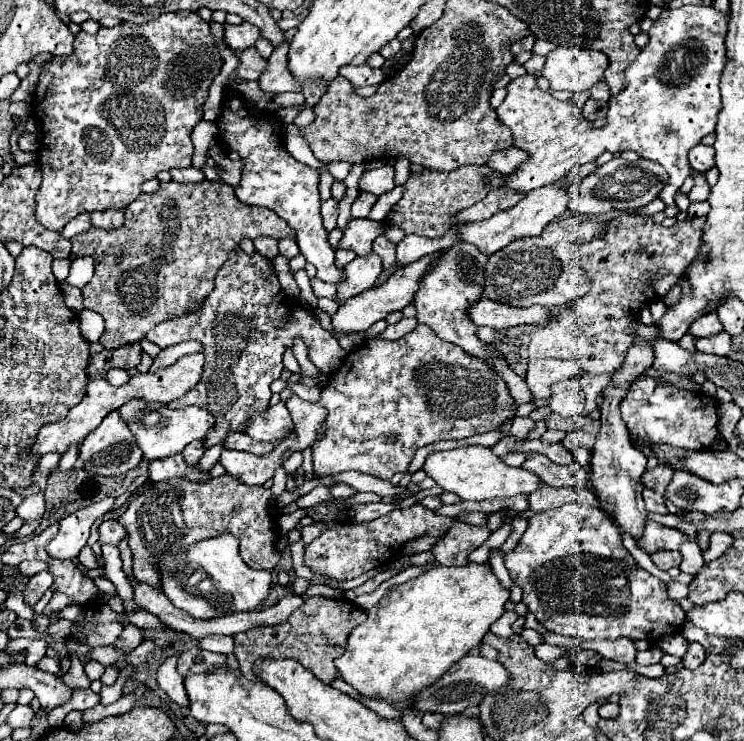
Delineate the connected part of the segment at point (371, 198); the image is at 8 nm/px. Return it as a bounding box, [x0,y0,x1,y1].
[351,193,377,217]

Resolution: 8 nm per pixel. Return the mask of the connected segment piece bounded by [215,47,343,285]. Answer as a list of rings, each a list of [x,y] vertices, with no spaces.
[[[249,47],[245,51],[235,51],[239,57],[239,67],[233,71],[225,85],[225,99],[221,105],[221,115],[217,117],[217,129],[219,129],[219,143],[227,151],[237,151],[243,161],[243,175],[239,181],[239,201],[247,205],[261,205],[271,211],[275,211],[281,219],[287,221],[287,225],[295,231],[295,241],[299,245],[301,255],[307,259],[307,263],[317,267],[317,279],[325,283],[341,283],[343,271],[335,267],[333,263],[333,247],[327,241],[327,231],[321,223],[319,215],[319,173],[297,159],[293,159],[283,145],[283,123],[273,111],[259,111],[253,109],[247,99],[233,89],[235,81],[257,81],[261,73],[267,67],[267,61],[257,53],[255,47]]]

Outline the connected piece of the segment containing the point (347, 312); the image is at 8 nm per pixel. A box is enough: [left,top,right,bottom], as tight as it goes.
[333,253,437,335]

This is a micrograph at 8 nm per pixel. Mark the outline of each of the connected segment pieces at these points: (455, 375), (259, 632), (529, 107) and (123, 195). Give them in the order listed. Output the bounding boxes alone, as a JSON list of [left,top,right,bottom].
[[311,325,517,479],[233,597,367,685],[497,5,727,205],[33,11,221,233]]

